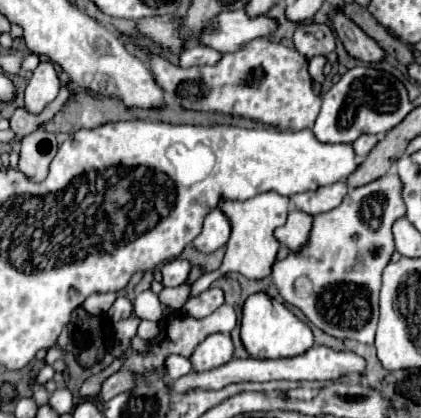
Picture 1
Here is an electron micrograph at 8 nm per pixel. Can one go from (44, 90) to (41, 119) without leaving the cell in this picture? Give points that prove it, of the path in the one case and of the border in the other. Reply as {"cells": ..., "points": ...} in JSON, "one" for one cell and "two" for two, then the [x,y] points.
{"cells":"two","points":[[25,107],[29,112],[32,112],[33,114],[40,114],[51,102],[53,102],[53,100],[55,100],[55,98],[57,98],[62,87]]}

